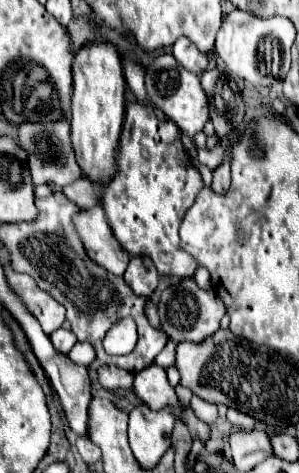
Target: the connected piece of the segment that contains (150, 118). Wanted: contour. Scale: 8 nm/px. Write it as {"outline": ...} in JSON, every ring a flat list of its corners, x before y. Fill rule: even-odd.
{"outline":[[131,103,123,125,123,145,117,151,117,171,101,185,101,203,113,235,131,255,149,255,159,275,193,277,197,263,183,251,179,229,185,213,203,189,203,179,181,145,179,127,171,119,157,119,153,107]]}

